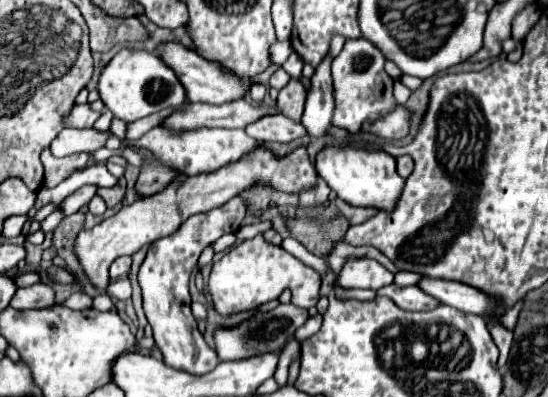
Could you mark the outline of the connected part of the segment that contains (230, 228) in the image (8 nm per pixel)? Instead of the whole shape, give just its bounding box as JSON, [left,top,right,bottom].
[138,196,248,374]

